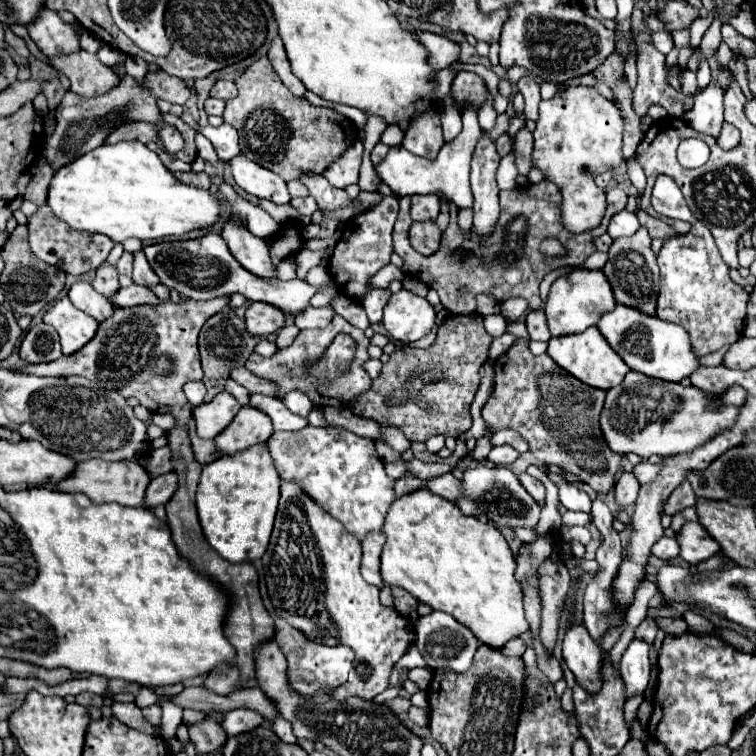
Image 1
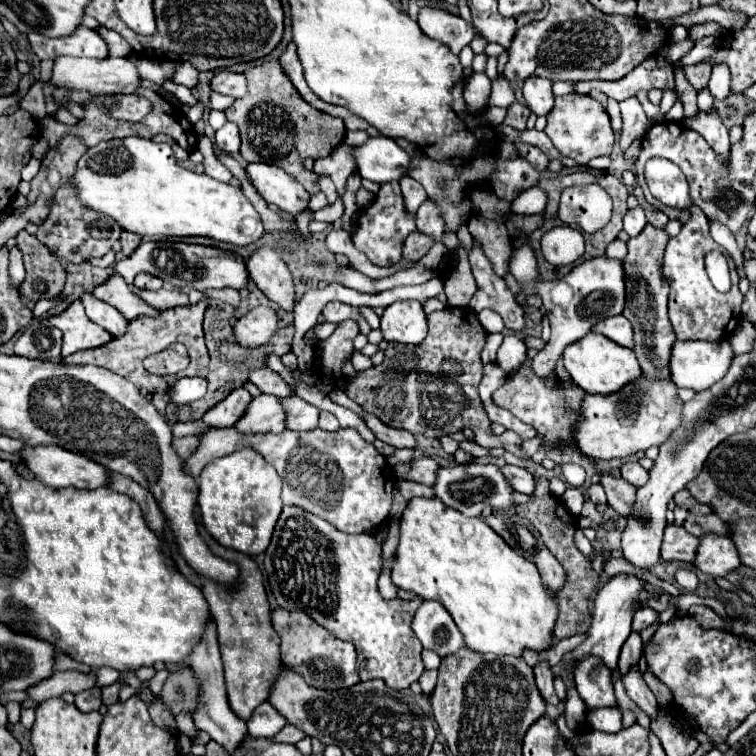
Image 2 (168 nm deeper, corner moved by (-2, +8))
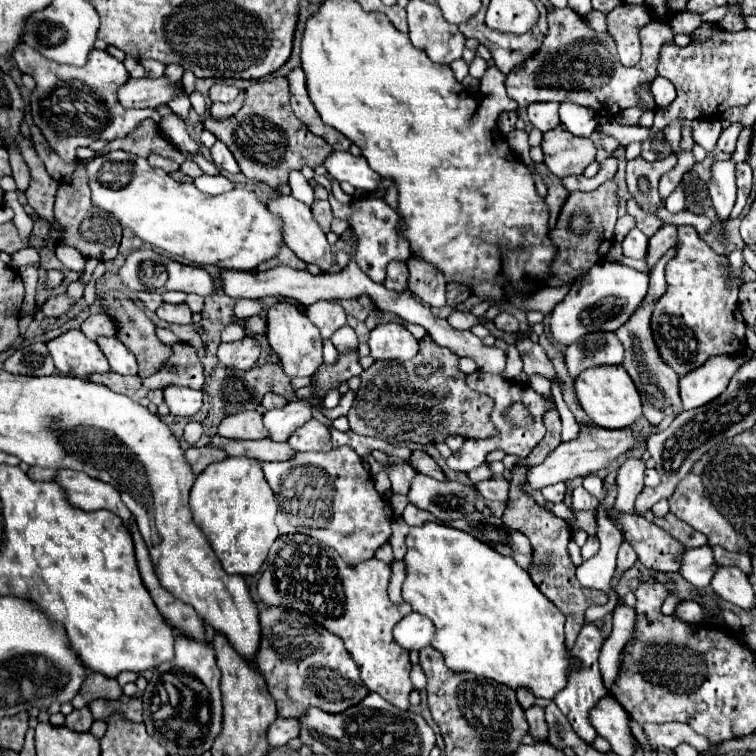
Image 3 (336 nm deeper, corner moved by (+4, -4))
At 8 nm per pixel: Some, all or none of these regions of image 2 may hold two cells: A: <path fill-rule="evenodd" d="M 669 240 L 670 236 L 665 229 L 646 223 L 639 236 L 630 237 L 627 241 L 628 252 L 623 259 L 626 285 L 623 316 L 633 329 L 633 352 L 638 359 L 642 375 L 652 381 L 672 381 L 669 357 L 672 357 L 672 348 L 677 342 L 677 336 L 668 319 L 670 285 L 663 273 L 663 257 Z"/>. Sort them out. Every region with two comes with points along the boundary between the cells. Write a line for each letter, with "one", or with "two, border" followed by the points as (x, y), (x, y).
A: one

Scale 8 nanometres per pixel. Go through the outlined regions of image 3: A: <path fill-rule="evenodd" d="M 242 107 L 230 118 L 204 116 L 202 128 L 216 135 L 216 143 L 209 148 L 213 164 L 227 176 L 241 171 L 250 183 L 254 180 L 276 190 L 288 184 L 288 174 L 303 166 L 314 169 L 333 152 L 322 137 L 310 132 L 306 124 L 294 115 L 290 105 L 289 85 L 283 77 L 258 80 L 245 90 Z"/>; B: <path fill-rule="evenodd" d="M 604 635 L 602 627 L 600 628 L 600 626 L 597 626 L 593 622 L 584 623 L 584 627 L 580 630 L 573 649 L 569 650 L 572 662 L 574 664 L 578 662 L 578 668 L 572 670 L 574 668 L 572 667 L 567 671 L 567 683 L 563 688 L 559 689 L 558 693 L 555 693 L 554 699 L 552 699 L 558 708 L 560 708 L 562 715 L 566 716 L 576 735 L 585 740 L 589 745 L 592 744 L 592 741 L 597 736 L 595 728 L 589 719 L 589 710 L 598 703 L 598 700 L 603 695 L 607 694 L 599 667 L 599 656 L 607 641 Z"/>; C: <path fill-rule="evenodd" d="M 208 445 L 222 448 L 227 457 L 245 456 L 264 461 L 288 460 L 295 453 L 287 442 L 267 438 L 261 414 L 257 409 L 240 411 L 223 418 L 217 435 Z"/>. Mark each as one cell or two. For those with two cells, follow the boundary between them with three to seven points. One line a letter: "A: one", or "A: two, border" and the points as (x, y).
A: two, border (217, 140), (219, 139), (229, 149), (241, 170)
B: one
C: two, border (217, 435), (239, 439), (266, 437)

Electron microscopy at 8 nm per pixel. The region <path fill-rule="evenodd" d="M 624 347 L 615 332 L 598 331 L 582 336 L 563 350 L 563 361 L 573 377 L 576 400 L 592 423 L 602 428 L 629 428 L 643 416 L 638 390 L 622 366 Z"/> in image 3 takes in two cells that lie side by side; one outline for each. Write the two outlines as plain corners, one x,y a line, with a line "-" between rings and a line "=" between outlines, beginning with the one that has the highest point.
598,331
582,336
579,341
563,350
563,361
570,377
582,369
598,365
622,365
624,347
615,332
=
598,365
582,369
573,377
576,400
592,423
602,428
629,428
643,416
638,390
622,365

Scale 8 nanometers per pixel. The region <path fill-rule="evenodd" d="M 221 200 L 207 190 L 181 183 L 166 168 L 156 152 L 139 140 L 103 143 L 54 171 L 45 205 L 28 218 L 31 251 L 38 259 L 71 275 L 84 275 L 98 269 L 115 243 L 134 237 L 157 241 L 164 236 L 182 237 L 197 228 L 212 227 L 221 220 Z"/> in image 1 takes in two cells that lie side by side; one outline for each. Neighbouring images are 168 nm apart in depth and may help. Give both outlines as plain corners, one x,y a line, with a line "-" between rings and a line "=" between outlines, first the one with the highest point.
139,140
103,143
54,171
45,205
73,230
108,236
114,243
134,237
141,241
157,241
164,236
182,237
197,228
212,227
221,220
221,200
207,190
181,183
166,168
156,152
=
47,205
39,206
38,212
28,218
28,238
31,251
38,259
62,269
71,275
84,275
88,271
98,269
114,246
114,241
108,236
93,232
73,230
65,221
57,218

